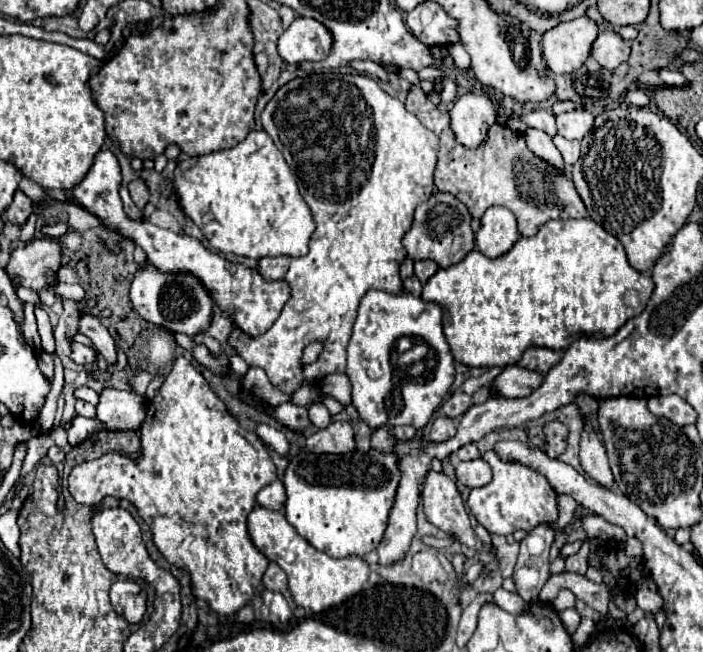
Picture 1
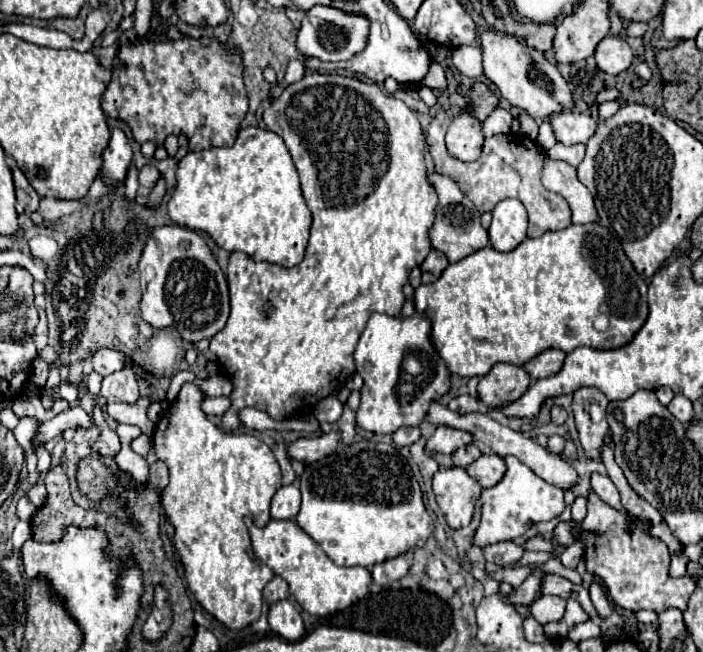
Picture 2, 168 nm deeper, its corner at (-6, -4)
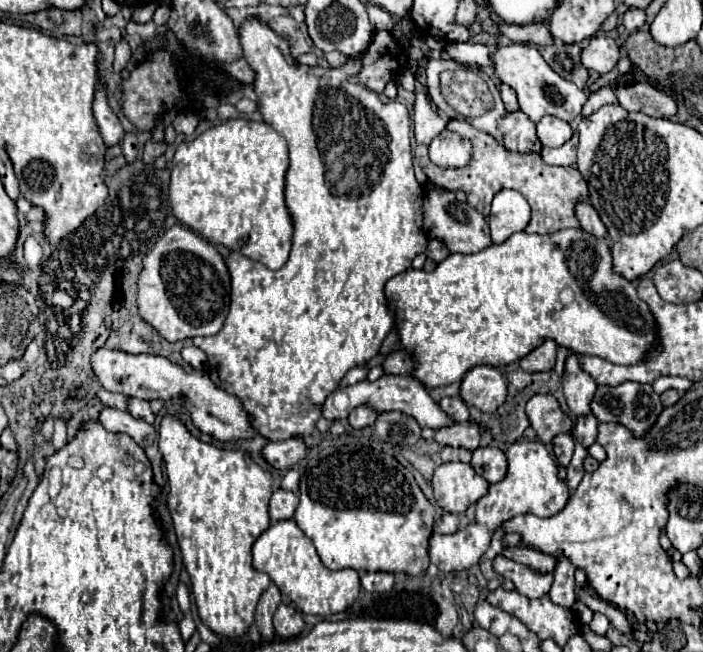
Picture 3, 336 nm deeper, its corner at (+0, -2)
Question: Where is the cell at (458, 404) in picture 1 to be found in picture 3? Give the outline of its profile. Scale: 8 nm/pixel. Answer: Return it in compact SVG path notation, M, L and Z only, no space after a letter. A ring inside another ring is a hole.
M444 397L438 405L452 421L468 421L468 407L460 397Z

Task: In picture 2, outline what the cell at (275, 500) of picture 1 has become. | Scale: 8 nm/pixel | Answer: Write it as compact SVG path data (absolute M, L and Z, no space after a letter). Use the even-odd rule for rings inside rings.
M286 485L276 491L270 505L272 519L296 519L300 509L300 491L296 485Z

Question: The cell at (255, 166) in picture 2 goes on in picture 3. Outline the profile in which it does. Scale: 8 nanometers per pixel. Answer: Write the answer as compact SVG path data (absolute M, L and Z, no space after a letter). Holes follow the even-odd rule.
M230 119L230 121L222 123L222 125L210 127L210 129L202 131L202 133L198 133L194 141L182 141L178 145L178 149L176 149L174 167L172 167L172 173L170 173L170 205L172 205L174 217L180 223L184 223L186 227L190 227L194 233L202 235L204 239L208 239L214 245L224 245L230 251L240 251L242 255L246 255L246 257L250 257L254 261L260 261L260 263L264 263L270 269L280 269L288 261L290 245L292 245L292 231L294 231L290 213L288 213L286 203L284 203L284 177L286 177L286 169L288 169L286 139L280 133L276 133L270 125L266 125L264 121L258 123L258 121L250 121L250 119Z

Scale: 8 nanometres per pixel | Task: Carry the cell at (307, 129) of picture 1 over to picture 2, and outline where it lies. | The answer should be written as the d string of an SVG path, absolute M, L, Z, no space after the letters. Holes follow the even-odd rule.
M306 73L268 105L264 123L284 139L314 221L304 261L288 271L274 271L274 263L256 261L240 251L230 255L226 273L232 311L226 327L210 341L210 351L234 383L232 407L222 417L228 431L240 429L236 411L242 407L262 409L280 421L288 415L302 415L298 411L310 411L320 399L346 385L354 375L352 353L370 313L400 315L408 275L430 253L428 229L438 201L424 165L426 137L418 117L380 85L342 75Z

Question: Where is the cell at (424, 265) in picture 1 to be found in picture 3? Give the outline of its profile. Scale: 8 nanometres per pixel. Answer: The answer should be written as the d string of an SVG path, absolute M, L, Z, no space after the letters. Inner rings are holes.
M430 239L428 249L426 249L426 255L428 255L430 259L434 259L436 263L440 263L442 259L446 259L446 257L450 255L450 251L448 251L448 247L446 247L444 241L440 241L440 239Z

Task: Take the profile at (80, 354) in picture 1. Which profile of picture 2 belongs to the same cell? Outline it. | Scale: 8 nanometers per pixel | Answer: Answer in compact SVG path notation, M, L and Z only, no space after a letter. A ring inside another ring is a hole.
M98 349L92 355L92 367L102 377L106 377L106 375L110 375L114 371L124 369L128 365L128 361L130 359L122 351L116 351L116 349Z

